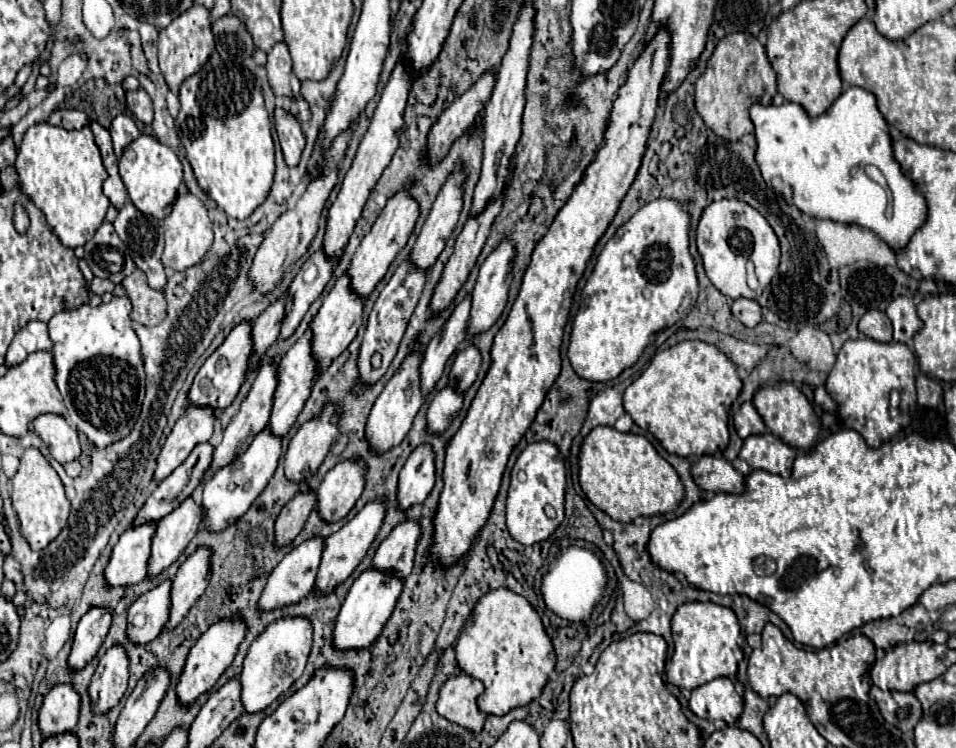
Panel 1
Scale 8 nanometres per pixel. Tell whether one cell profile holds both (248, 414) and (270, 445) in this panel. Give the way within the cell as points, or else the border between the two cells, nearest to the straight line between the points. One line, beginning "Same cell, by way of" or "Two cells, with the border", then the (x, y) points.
Two cells, with the border (204, 481), (211, 478), (219, 468), (230, 464), (237, 456), (245, 453), (253, 438), (265, 426), (269, 425)

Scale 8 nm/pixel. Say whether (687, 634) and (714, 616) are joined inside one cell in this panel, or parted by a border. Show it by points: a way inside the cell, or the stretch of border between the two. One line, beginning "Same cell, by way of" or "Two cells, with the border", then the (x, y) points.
Same cell, by way of (695, 626), (695, 618)

